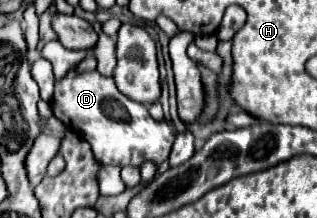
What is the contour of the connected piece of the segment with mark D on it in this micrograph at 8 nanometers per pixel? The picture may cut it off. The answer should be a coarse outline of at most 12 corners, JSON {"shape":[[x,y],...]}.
{"shape":[[97,70],[55,84],[55,118],[99,164],[169,158],[171,120],[153,120]]}

